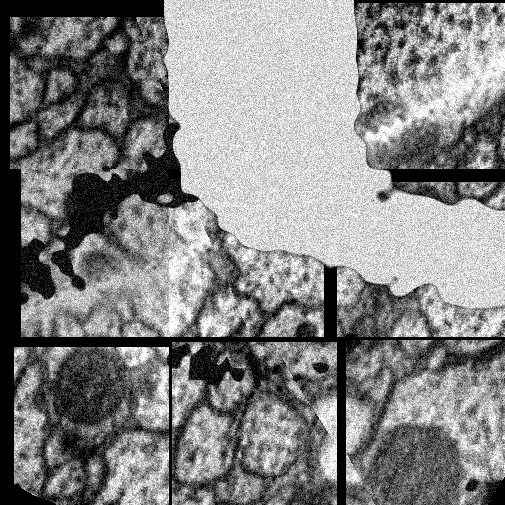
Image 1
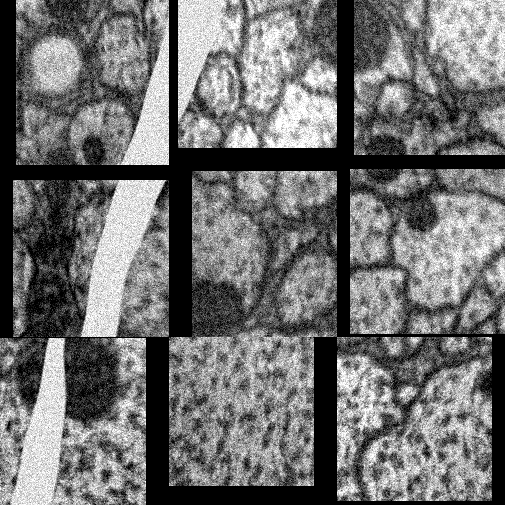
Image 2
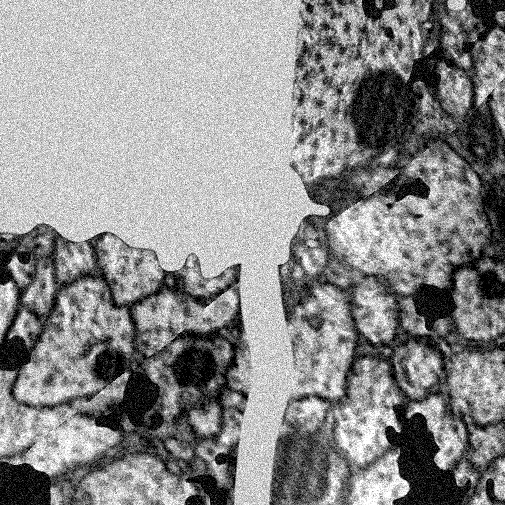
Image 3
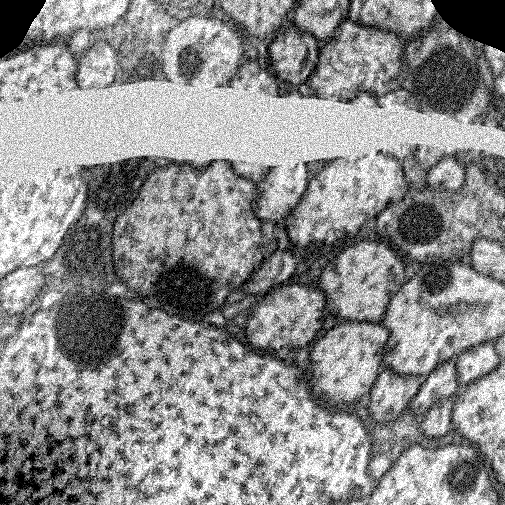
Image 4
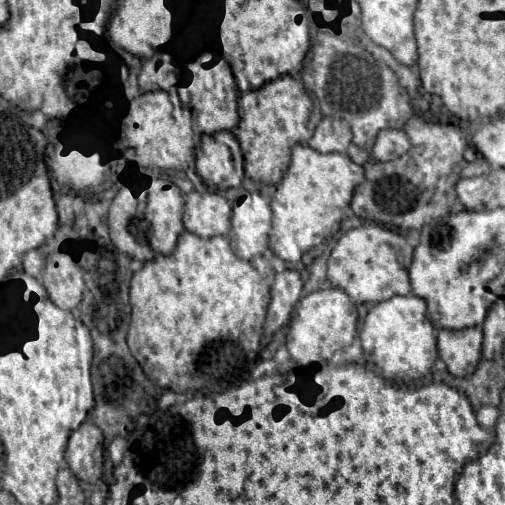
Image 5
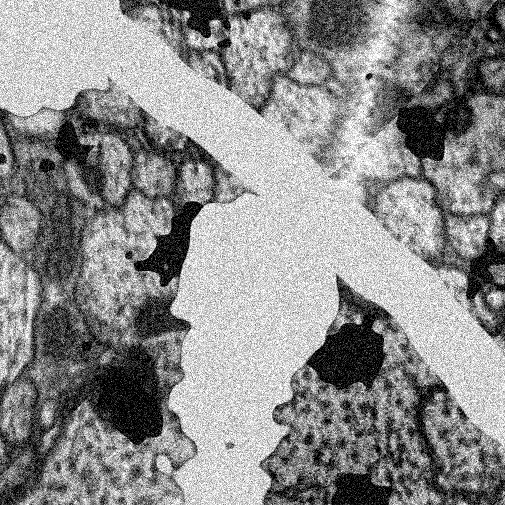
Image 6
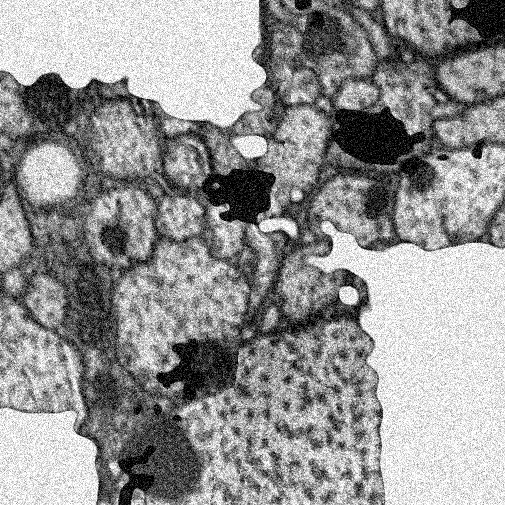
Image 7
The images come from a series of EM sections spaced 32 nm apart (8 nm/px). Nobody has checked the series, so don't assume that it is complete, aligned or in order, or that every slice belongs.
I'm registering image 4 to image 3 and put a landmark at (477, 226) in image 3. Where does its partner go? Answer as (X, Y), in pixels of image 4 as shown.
(154, 187)

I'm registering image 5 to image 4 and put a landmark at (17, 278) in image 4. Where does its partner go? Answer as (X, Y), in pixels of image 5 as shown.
(77, 444)

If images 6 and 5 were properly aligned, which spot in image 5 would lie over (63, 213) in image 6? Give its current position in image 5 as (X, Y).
(109, 269)

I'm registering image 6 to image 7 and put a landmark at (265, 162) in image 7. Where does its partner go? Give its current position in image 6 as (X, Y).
(277, 95)

